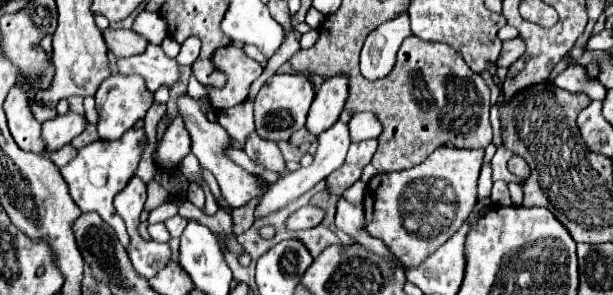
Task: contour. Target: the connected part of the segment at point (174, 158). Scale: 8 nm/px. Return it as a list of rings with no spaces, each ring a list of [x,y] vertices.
[[[176,117],[170,127],[166,129],[166,135],[162,135],[158,149],[156,149],[156,167],[162,169],[174,169],[180,165],[180,161],[190,153],[190,135],[184,129],[182,117]]]

